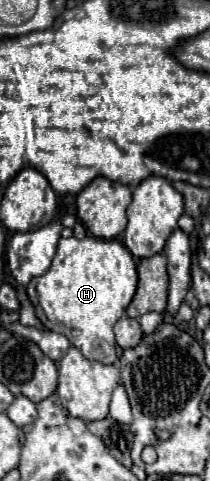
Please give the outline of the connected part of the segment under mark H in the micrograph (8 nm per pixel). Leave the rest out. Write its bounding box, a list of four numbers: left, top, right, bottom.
[26,236,138,364]

